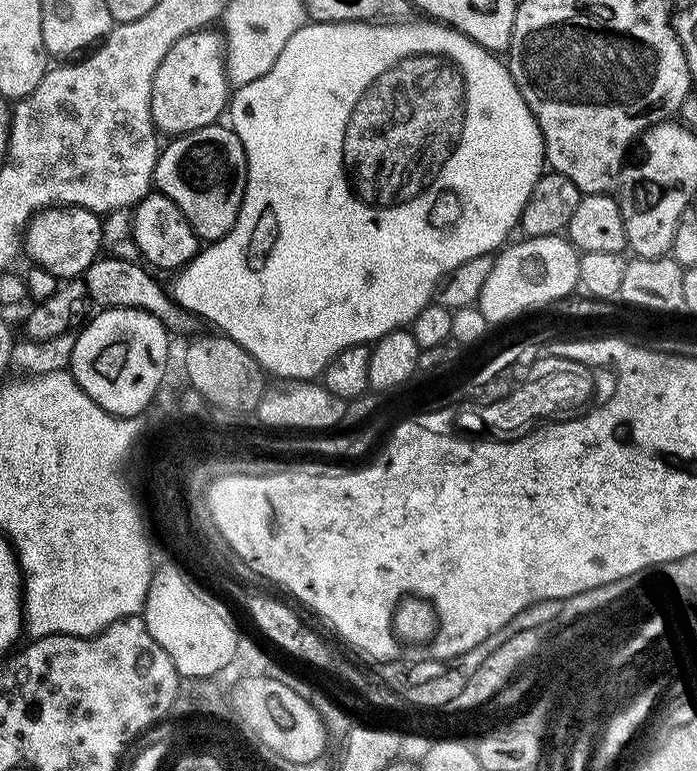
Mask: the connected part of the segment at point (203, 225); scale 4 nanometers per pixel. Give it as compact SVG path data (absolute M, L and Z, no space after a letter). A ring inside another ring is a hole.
M217 122L206 126L202 130L188 132L185 136L177 136L167 141L160 150L156 160L156 175L154 177L155 191L166 198L170 198L184 214L186 214L192 229L196 231L201 241L211 242L220 240L234 226L238 218L238 210L242 206L242 198L246 190L248 177L248 163L242 142L238 134L231 127Z

